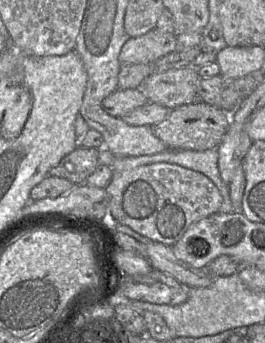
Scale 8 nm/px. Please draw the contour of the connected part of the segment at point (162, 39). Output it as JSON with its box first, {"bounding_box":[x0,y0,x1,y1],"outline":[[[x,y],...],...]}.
{"bounding_box":[119,29,176,64],"outline":[[[152,29],[144,35],[129,38],[119,54],[121,64],[153,64],[176,50],[176,35]]]}

